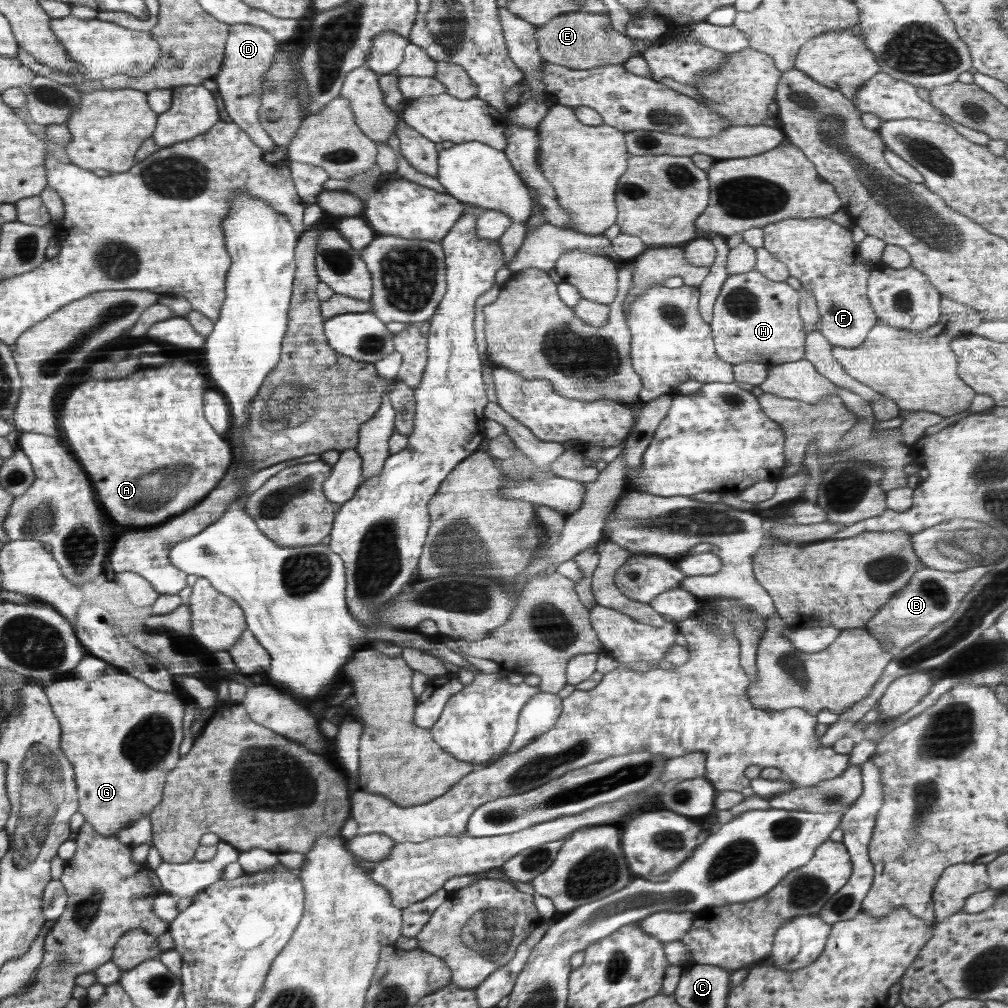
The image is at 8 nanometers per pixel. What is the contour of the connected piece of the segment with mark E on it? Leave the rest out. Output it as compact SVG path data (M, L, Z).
M582 10L556 15L549 23L538 27L536 31L538 50L548 50L548 58L562 58L564 62L572 62L572 68L596 68L596 66L622 65L628 58L640 57L648 48L648 39L634 42L627 35L612 29L610 16L590 14Z

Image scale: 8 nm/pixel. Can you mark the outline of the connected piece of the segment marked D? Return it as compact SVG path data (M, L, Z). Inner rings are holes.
M250 23L229 25L224 62L215 80L230 118L264 151L273 150L276 146L258 120L258 109L262 102L262 81L266 77L264 73L268 73L278 46L279 43L270 30Z

